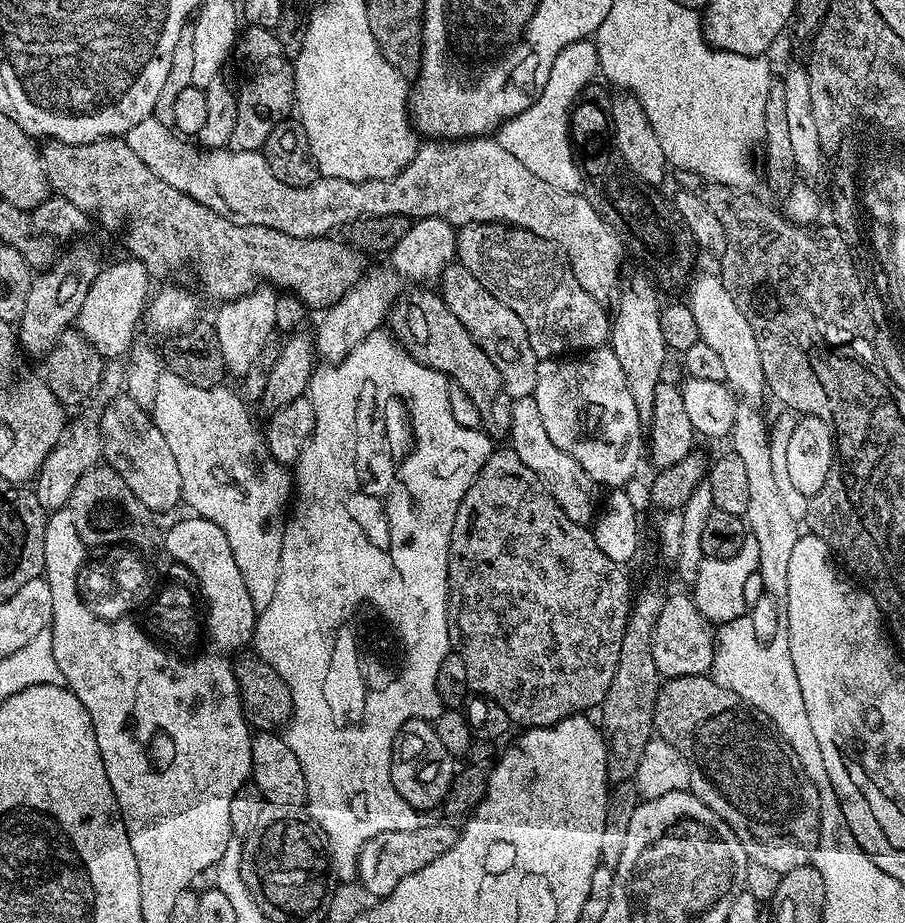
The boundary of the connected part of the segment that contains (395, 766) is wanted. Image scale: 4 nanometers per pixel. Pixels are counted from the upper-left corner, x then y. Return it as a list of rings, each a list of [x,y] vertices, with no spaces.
[[[408,720],[396,733],[396,745],[392,747],[392,781],[398,794],[402,794],[402,798],[406,798],[412,808],[439,809],[443,805],[454,775],[452,763],[452,753],[442,746],[435,727],[429,721]]]

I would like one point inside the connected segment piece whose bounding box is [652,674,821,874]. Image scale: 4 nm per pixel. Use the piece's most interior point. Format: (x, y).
(739, 765)

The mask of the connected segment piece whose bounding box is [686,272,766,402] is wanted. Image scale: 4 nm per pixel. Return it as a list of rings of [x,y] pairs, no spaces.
[[[708,272],[701,276],[693,275],[687,288],[686,303],[697,322],[699,339],[704,340],[706,346],[713,348],[719,355],[726,370],[724,383],[737,397],[756,402],[760,395],[765,395],[766,385],[762,374],[762,360],[758,358],[758,344],[754,342],[754,330],[750,330],[750,322],[746,322],[746,317],[742,315],[742,310],[738,310],[734,298],[730,298],[719,275],[712,273],[711,276]]]

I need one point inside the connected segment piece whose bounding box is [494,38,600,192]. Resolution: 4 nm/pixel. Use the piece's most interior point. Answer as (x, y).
(540, 138)

